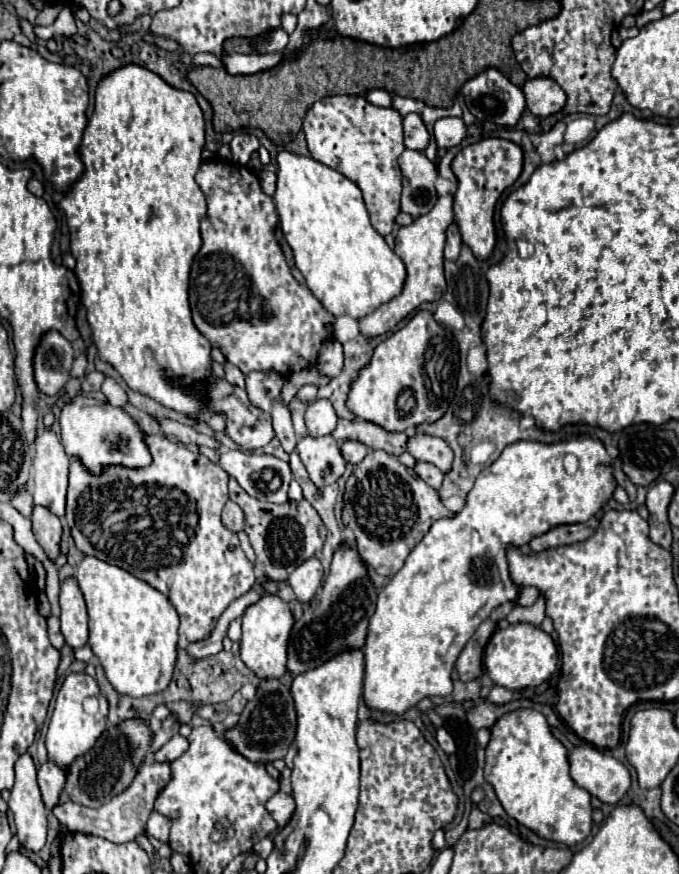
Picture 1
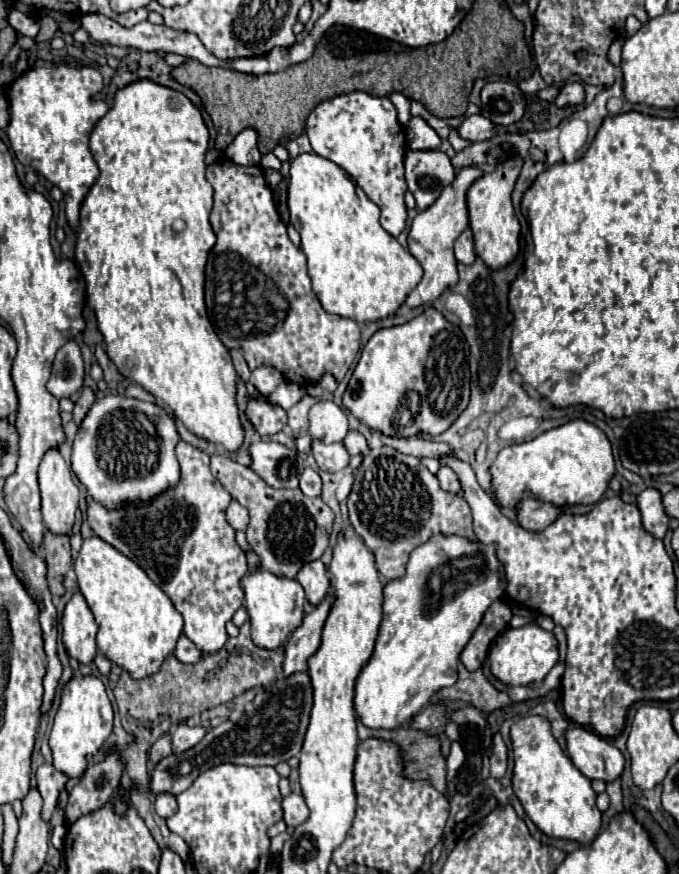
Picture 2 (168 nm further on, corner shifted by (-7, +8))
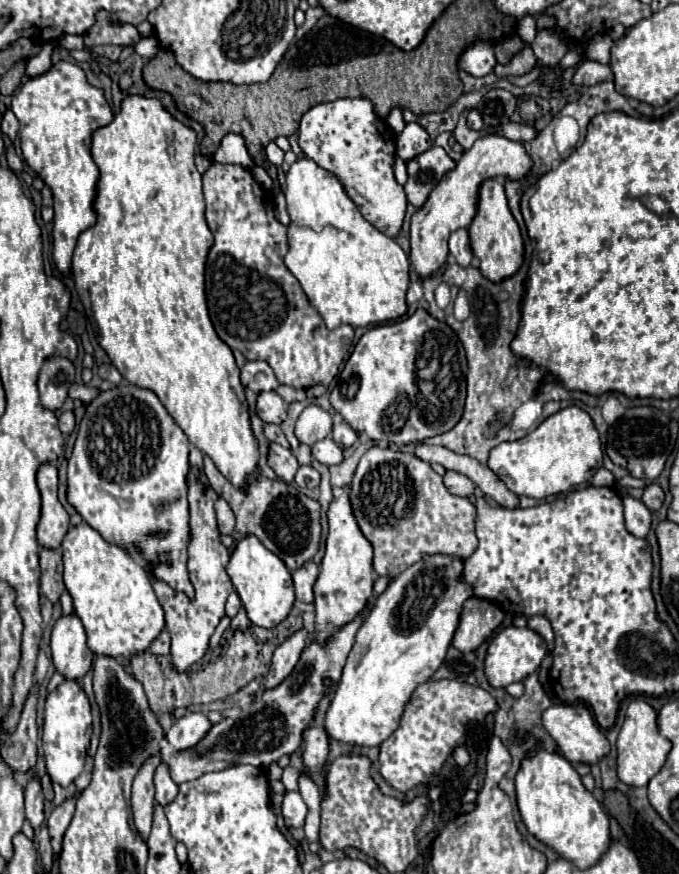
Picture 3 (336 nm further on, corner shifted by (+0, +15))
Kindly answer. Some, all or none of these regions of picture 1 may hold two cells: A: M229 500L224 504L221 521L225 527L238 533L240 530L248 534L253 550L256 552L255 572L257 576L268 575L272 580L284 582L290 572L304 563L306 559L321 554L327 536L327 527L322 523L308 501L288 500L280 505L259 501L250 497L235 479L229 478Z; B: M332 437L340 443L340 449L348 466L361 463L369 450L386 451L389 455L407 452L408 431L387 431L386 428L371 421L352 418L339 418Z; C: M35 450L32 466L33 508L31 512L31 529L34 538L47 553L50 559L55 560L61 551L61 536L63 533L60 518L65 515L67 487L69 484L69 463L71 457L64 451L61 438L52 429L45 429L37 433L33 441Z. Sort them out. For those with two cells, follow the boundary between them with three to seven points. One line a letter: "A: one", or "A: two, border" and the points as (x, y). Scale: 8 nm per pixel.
A: two, border (229, 500), (233, 500), (240, 507), (244, 518), (243, 528)
B: two, border (340, 443), (346, 439), (359, 440), (369, 449)
C: two, border (33, 504), (47, 506), (59, 518)

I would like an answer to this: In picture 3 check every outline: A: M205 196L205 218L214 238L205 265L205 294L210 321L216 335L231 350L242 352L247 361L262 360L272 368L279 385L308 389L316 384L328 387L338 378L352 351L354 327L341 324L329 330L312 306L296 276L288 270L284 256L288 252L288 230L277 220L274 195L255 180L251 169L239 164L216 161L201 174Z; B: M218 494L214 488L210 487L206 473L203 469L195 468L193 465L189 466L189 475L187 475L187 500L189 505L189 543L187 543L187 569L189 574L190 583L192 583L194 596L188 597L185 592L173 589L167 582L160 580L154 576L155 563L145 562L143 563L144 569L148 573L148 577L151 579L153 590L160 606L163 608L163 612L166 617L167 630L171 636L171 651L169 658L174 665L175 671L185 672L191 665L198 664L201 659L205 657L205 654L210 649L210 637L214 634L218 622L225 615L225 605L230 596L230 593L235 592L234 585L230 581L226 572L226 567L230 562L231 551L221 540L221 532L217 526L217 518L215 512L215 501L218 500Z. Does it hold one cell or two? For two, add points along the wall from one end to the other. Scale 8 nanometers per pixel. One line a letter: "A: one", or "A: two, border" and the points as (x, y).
A: one
B: one

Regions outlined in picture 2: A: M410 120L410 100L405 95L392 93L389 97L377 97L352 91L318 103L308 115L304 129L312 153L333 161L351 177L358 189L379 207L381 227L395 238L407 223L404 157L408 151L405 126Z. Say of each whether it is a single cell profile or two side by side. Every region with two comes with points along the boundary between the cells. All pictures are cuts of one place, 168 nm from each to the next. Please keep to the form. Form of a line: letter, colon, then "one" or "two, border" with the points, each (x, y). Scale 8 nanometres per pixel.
A: two, border (387, 98), (396, 109), (396, 120), (404, 128)

